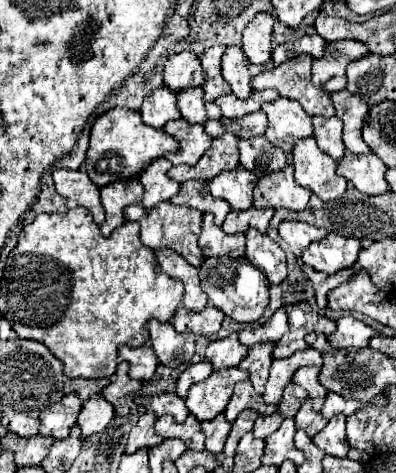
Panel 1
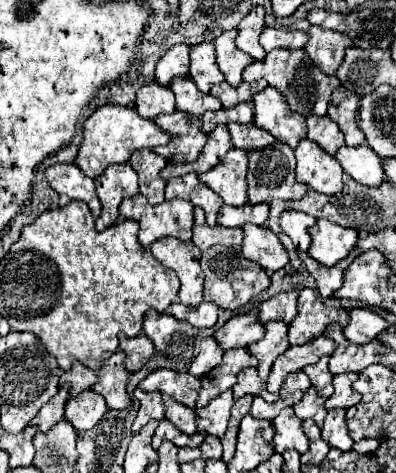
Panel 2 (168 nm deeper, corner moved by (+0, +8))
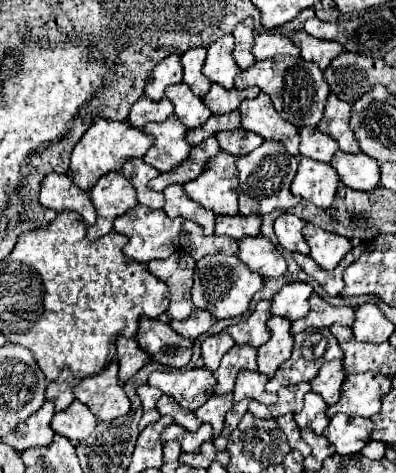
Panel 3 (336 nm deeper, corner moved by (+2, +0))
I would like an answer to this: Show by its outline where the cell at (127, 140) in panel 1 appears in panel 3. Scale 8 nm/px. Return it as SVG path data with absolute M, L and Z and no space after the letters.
M96 118L72 150L70 176L78 188L90 190L102 178L102 174L106 174L110 170L120 170L126 160L142 158L152 144L154 144L154 138L150 134L146 134L144 130L140 130L136 126L130 126L128 122Z

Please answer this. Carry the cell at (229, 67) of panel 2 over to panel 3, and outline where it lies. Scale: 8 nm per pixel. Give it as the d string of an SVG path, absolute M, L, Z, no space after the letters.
M232 34L216 40L214 44L208 46L208 56L206 56L206 62L202 68L206 78L210 78L216 84L222 84L226 90L234 88L234 80L242 72L234 62L232 50L234 50L234 36Z

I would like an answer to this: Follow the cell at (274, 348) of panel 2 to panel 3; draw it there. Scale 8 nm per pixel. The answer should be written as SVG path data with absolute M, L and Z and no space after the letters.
M272 316L268 320L268 330L270 330L270 340L258 348L258 372L272 378L274 372L280 368L282 362L286 362L292 354L294 338L290 336L290 322L280 316Z

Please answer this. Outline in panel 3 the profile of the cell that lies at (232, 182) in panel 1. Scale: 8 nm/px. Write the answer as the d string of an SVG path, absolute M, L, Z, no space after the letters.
M224 150L216 154L204 172L184 186L186 194L214 214L238 214L238 168L236 158Z

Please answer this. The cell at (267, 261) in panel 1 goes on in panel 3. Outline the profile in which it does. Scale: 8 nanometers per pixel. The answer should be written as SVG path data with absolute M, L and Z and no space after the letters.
M264 236L244 238L240 242L240 256L238 258L248 266L250 272L260 274L262 278L278 278L286 272L284 256Z

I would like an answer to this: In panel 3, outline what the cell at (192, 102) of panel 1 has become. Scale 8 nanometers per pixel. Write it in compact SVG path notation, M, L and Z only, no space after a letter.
M184 82L166 88L166 98L174 104L176 118L190 130L202 126L212 116L210 108L202 102L202 98L192 94L192 90Z

